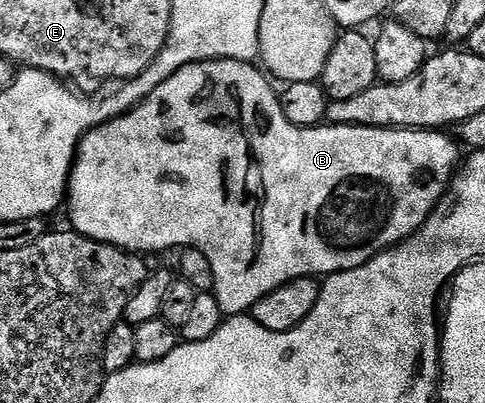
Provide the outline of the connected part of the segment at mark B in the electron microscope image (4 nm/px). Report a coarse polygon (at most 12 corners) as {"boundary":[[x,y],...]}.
{"boundary":[[196,61],[90,129],[72,232],[203,251],[222,314],[365,265],[463,157],[295,127]]}

